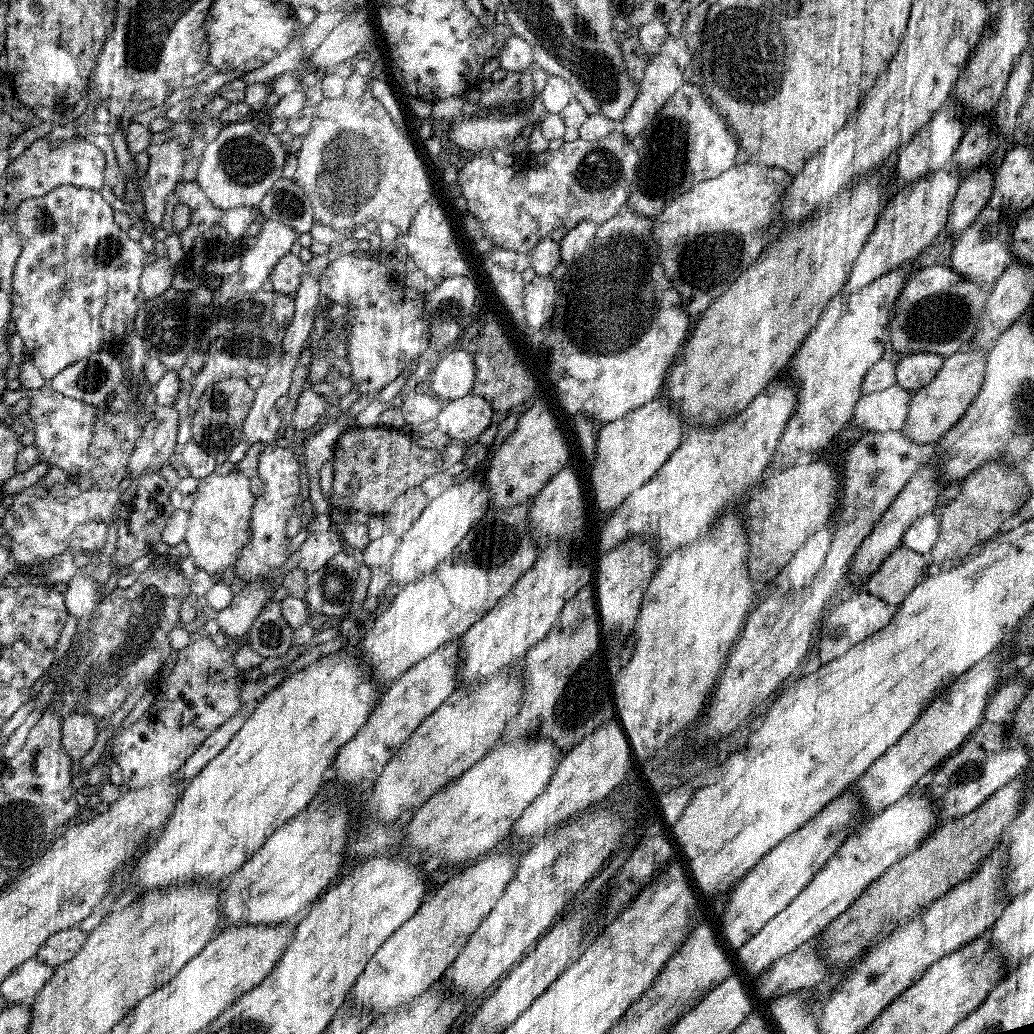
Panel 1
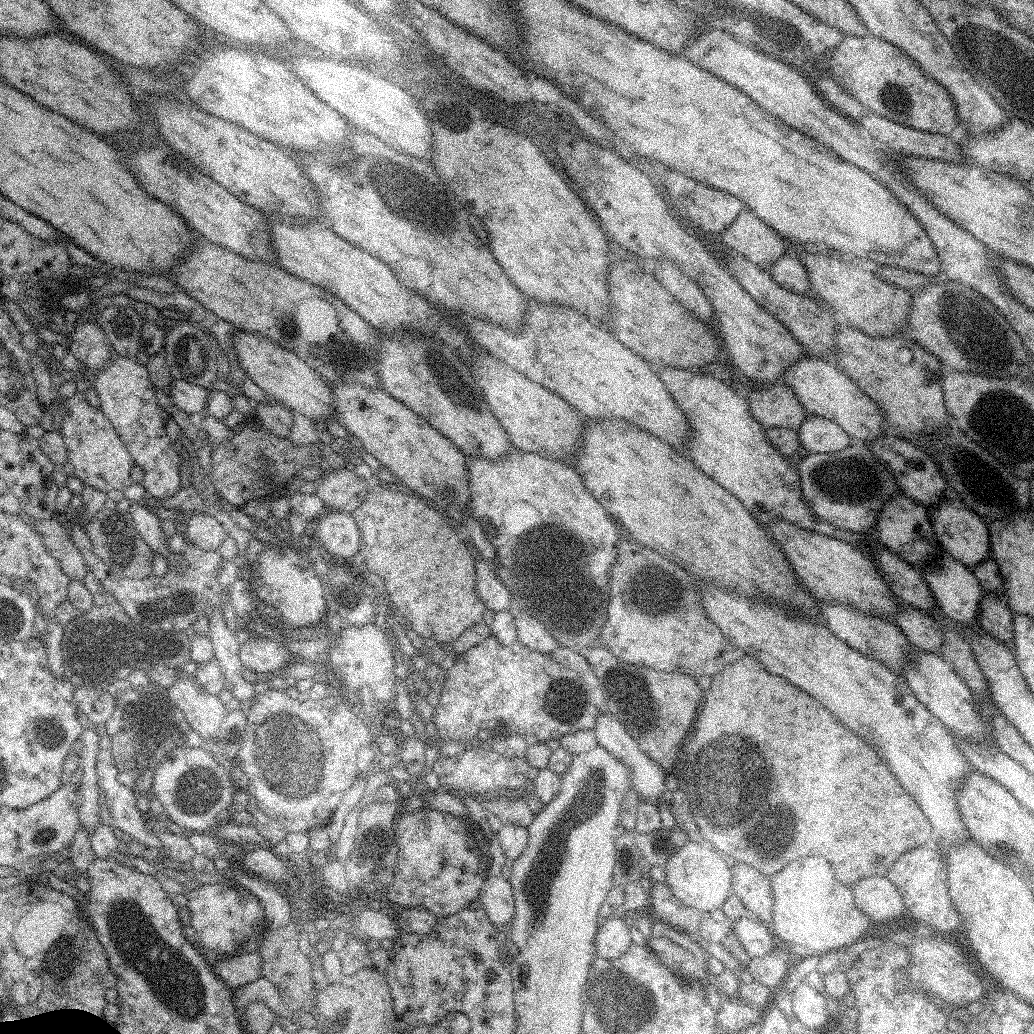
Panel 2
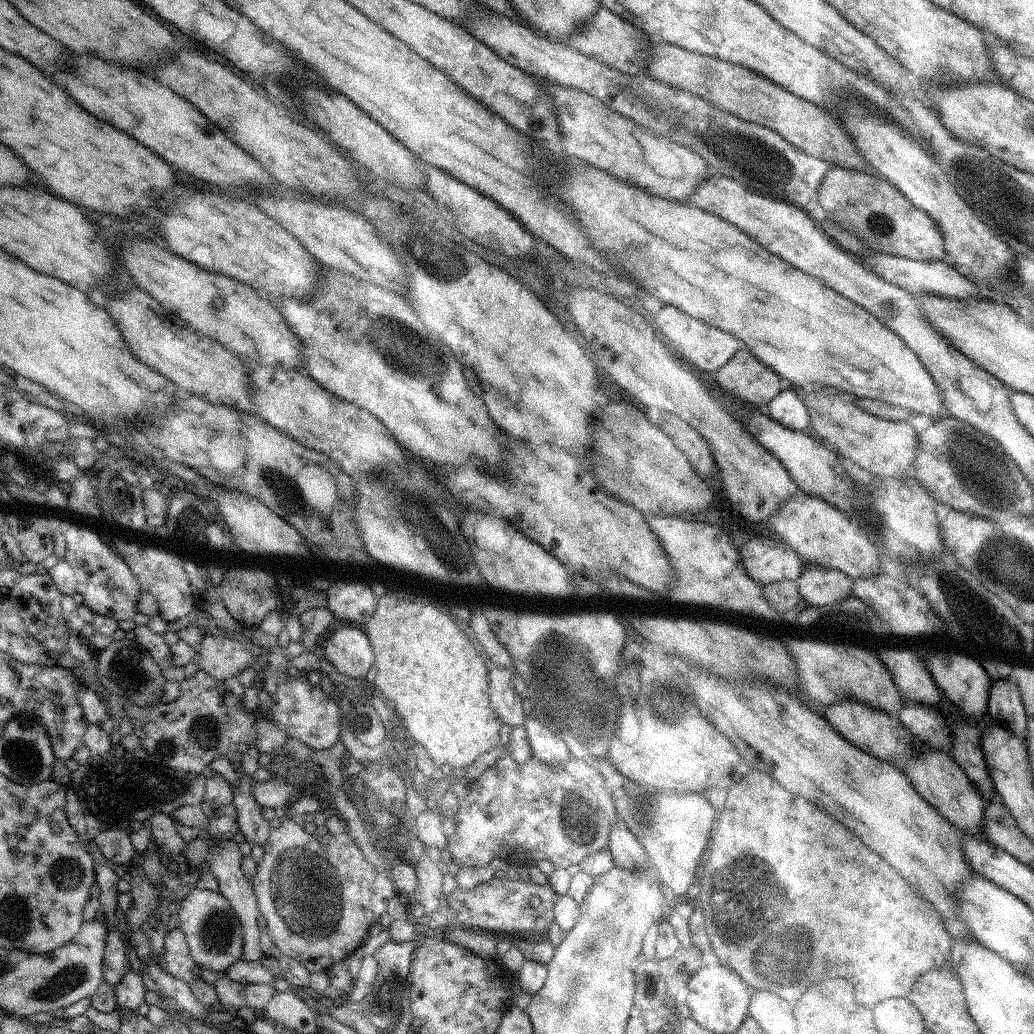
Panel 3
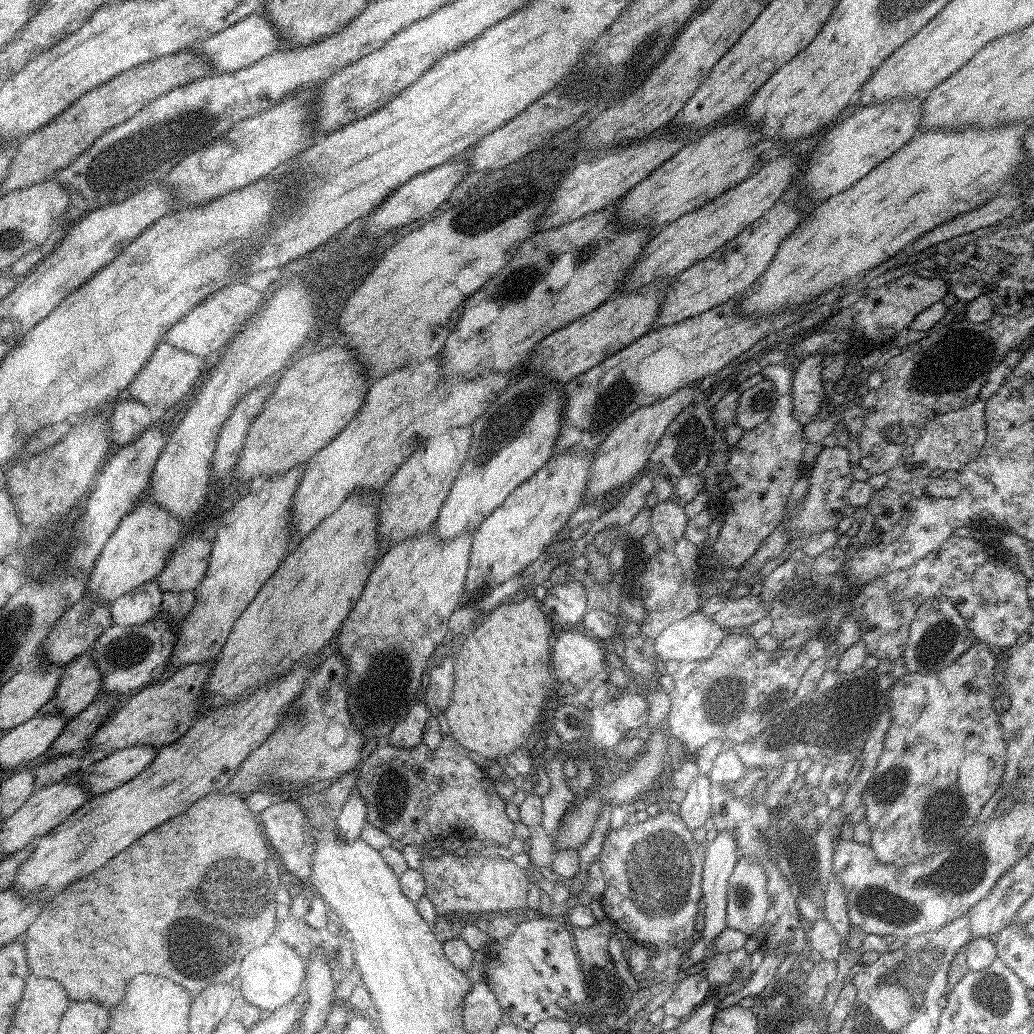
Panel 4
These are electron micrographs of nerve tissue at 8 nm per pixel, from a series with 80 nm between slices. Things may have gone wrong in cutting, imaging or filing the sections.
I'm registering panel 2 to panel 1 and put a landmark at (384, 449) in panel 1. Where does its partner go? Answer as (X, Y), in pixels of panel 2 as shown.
(263, 478)

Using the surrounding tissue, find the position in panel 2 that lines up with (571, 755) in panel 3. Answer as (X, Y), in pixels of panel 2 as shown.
(557, 637)

